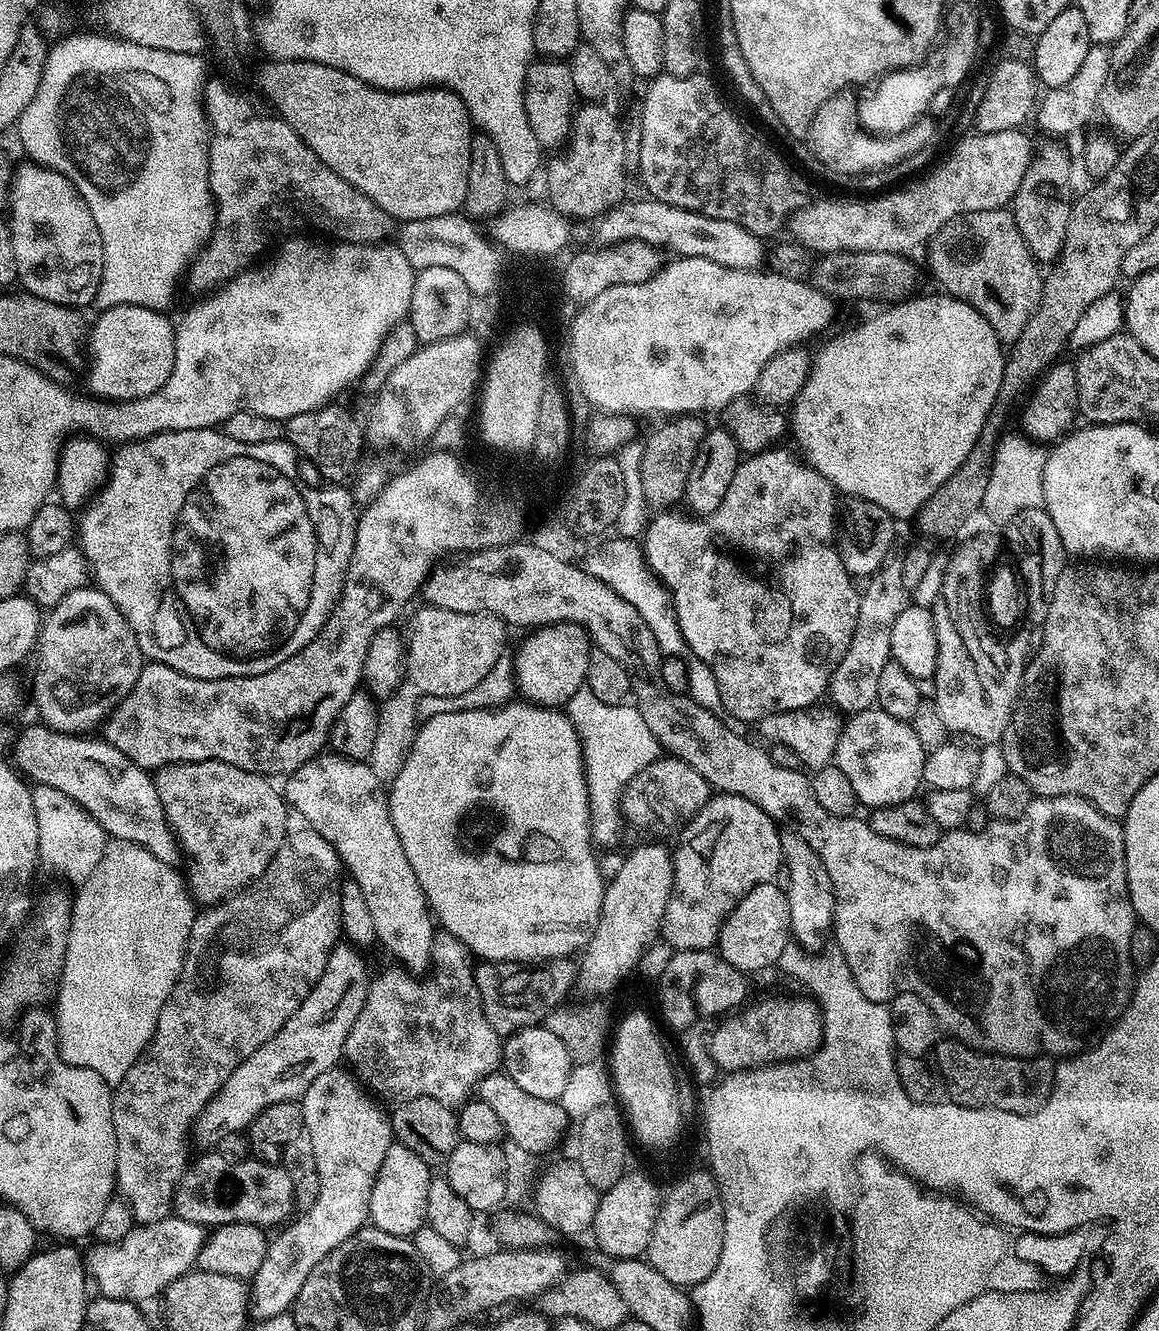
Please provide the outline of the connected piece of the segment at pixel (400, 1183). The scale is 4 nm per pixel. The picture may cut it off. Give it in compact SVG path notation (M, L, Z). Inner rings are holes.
M393 1143L382 1158L382 1166L376 1175L374 1190L370 1194L368 1214L375 1227L386 1230L386 1234L411 1238L426 1224L426 1190L434 1177L433 1169L414 1150Z

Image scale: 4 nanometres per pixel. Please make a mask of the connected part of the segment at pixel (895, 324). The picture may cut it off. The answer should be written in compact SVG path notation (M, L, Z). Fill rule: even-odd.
M947 294L939 295L917 295L915 298L893 303L885 307L888 308L885 312L870 317L865 324L826 341L821 346L820 353L811 357L808 377L790 408L790 436L792 432L804 463L825 476L837 493L848 498L874 502L874 506L882 506L882 510L886 510L900 522L911 521L920 507L932 497L934 490L938 490L938 486L942 486L942 482L946 482L946 478L950 478L950 474L954 474L954 470L958 470L958 466L966 462L966 454L974 450L974 442L978 442L978 434L982 434L982 426L986 426L986 418L994 406L994 398L998 398L998 386L1002 386L1006 352L990 322L986 322L986 318L982 318L982 314L978 314L978 310L974 310L974 306L970 306L965 300L957 300L955 296Z

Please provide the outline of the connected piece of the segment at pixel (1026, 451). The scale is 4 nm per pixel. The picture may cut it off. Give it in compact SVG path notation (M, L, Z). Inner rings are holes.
M1022 434L1017 436L1001 435L994 450L994 462L990 466L990 483L986 486L986 498L982 509L983 515L988 515L997 526L1003 526L1014 518L1014 514L1022 514L1022 510L1041 507L1044 503L1044 462L1045 449L1040 449L1037 443L1031 442Z

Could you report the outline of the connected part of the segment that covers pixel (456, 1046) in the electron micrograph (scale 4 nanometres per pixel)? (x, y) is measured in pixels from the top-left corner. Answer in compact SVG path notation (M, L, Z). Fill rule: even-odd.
M443 930L437 931L432 937L432 955L430 959L430 971L425 980L419 980L419 975L405 970L403 967L395 966L389 972L384 972L380 977L373 979L368 985L368 997L364 1000L362 1010L350 1026L350 1034L344 1043L343 1059L348 1060L347 1067L351 1069L357 1080L364 1085L369 1093L375 1094L381 1101L392 1100L393 1105L405 1104L414 1098L434 1098L438 1102L449 1106L463 1106L468 1103L470 1097L479 1089L488 1076L497 1071L502 1064L502 1037L492 1029L490 1022L486 1022L486 1014L482 1010L482 998L478 994L476 985L476 974L474 971L474 957L467 946L456 936L450 935Z

